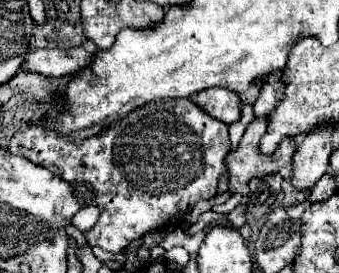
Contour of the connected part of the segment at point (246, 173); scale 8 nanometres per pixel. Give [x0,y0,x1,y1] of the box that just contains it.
[225,118,295,228]

